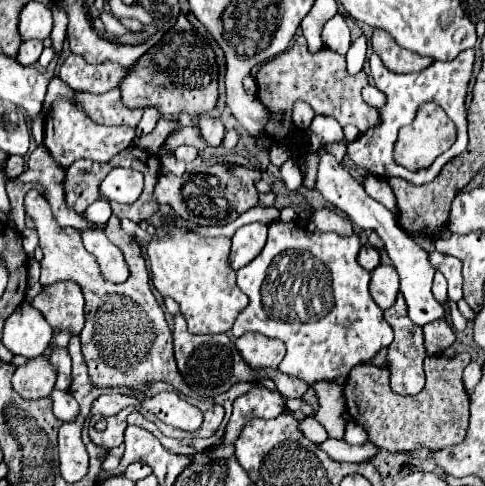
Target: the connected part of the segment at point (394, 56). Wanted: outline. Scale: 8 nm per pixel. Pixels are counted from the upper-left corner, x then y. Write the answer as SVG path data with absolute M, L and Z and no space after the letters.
M375 30L371 36L373 52L383 60L391 72L419 72L425 70L433 60L401 48L385 30Z

